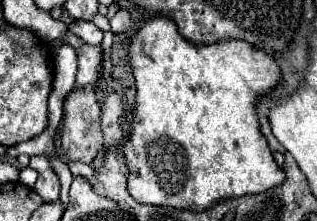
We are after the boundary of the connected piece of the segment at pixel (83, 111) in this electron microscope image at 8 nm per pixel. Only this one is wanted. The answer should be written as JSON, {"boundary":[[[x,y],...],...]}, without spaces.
{"boundary":[[[93,87],[73,89],[63,97],[61,153],[67,161],[91,163],[101,149],[101,133],[97,133],[99,101]]]}

